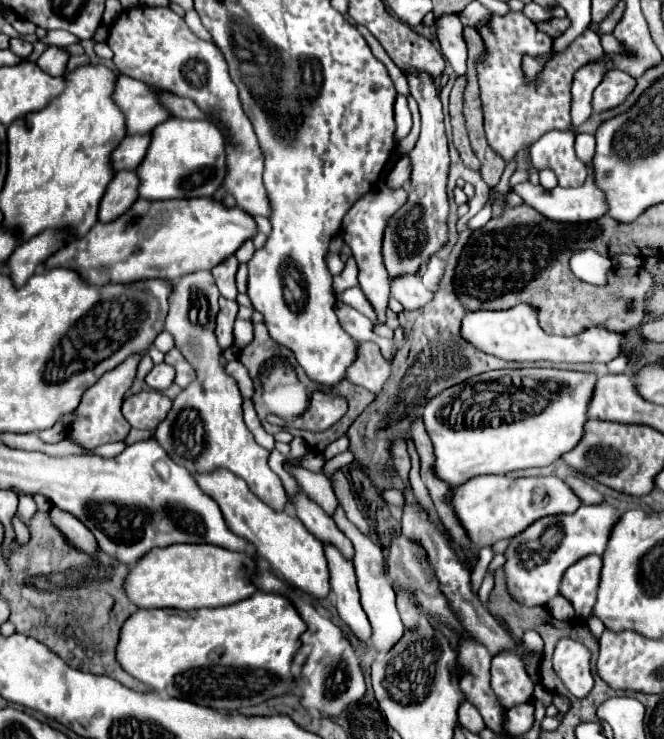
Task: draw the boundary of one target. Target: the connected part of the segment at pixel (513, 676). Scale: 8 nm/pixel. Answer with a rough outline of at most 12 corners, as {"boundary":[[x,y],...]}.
{"boundary":[[516,650],[491,662],[491,688],[506,710],[532,698]]}

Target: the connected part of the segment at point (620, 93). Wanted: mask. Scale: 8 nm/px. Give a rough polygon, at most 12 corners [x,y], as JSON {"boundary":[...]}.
{"boundary":[[608,70],[592,96],[592,112],[620,106],[636,88],[622,70]]}

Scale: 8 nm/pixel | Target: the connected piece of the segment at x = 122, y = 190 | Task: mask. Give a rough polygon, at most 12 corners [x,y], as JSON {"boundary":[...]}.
{"boundary":[[116,172],[100,202],[98,220],[112,222],[138,198],[138,178]]}

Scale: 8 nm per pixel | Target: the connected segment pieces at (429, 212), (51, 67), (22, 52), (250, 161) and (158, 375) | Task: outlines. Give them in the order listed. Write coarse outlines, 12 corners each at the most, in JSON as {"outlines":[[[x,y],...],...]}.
{"outlines":[[[404,72],[422,132],[408,202],[384,232],[390,278],[448,238],[448,142],[428,74]],[[48,44],[38,64],[50,76],[62,76],[70,52]],[[10,38],[10,50],[28,58],[32,44],[24,38]],[[136,6],[106,42],[118,72],[224,124],[232,194],[270,221],[264,156],[218,46]],[[156,364],[146,384],[158,392],[170,388],[176,378],[174,366]]]}

